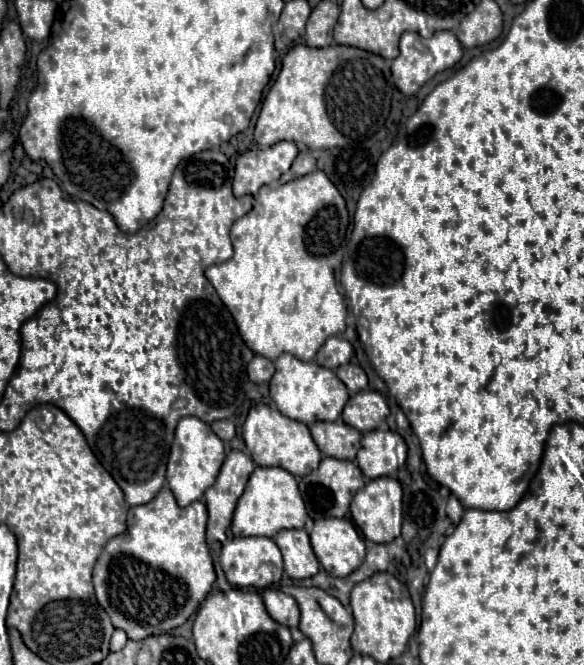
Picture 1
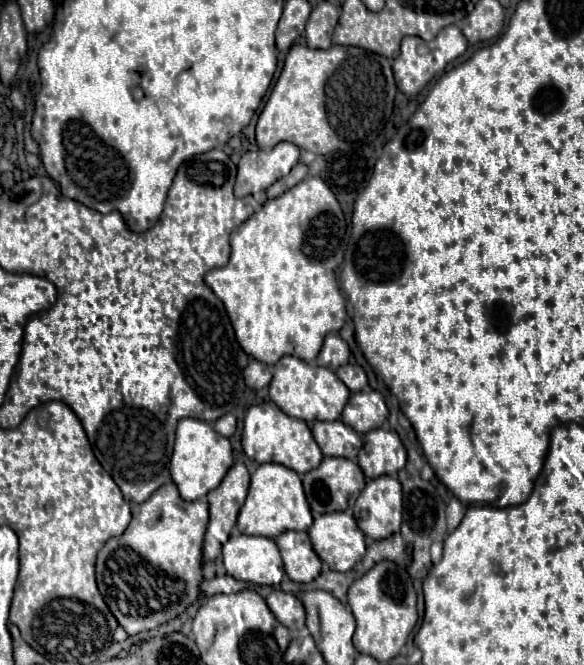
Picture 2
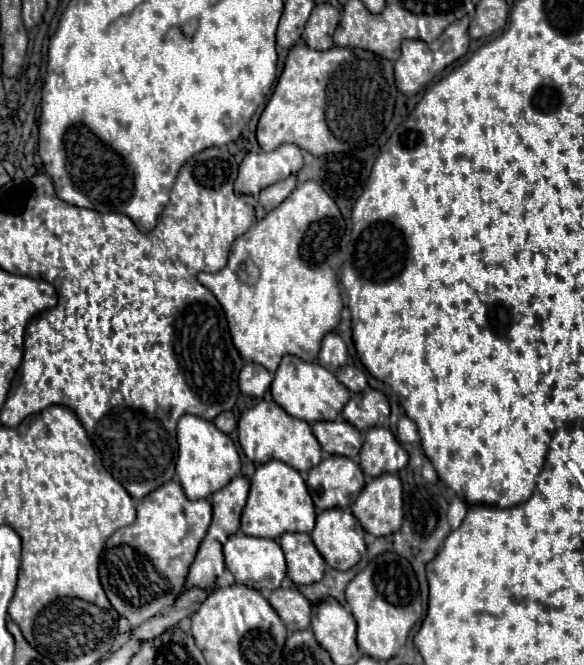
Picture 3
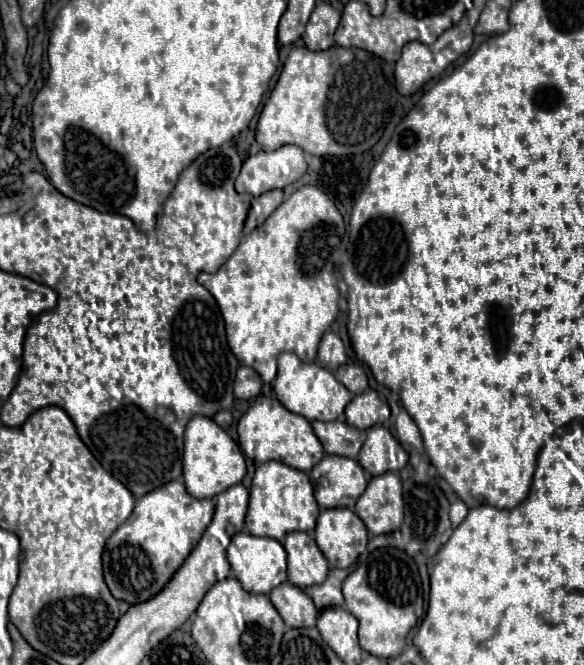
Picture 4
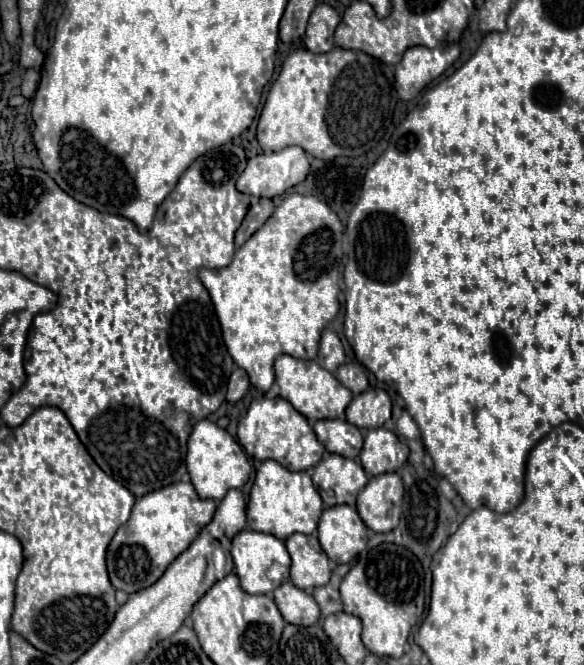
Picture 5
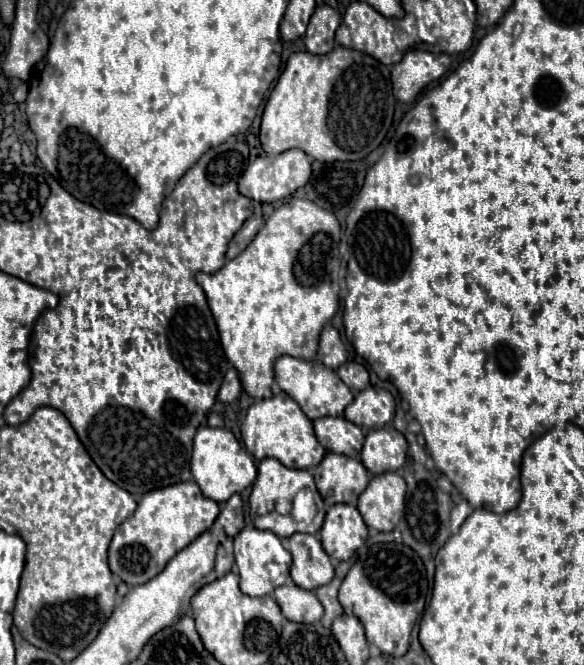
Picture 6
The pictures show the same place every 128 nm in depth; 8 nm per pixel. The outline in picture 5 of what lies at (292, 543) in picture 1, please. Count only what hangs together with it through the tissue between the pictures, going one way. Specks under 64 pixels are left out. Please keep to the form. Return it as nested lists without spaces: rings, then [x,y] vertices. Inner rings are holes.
[[[292,534],[286,540],[286,548],[292,556],[290,580],[294,586],[310,590],[328,584],[332,574],[330,560],[314,534]]]

